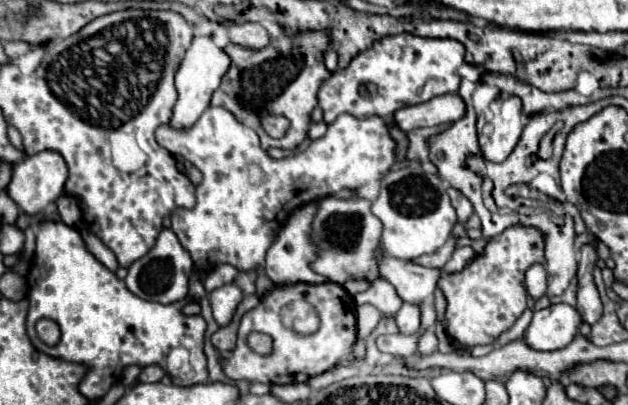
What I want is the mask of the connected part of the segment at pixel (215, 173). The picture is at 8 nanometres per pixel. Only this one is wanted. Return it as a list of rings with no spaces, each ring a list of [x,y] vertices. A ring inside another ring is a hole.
[[[209,107],[187,131],[161,125],[155,137],[161,147],[191,161],[203,173],[203,183],[195,189],[195,209],[175,209],[171,213],[171,231],[177,235],[181,247],[189,251],[199,277],[203,277],[207,265],[213,267],[215,261],[217,265],[229,263],[241,273],[263,267],[265,253],[273,245],[281,221],[285,221],[293,209],[307,201],[339,193],[341,189],[355,189],[355,197],[375,199],[379,195],[381,177],[395,163],[395,143],[389,137],[385,119],[357,119],[349,113],[339,115],[325,137],[311,141],[305,151],[279,161],[267,157],[253,129],[241,125],[221,107]]]

